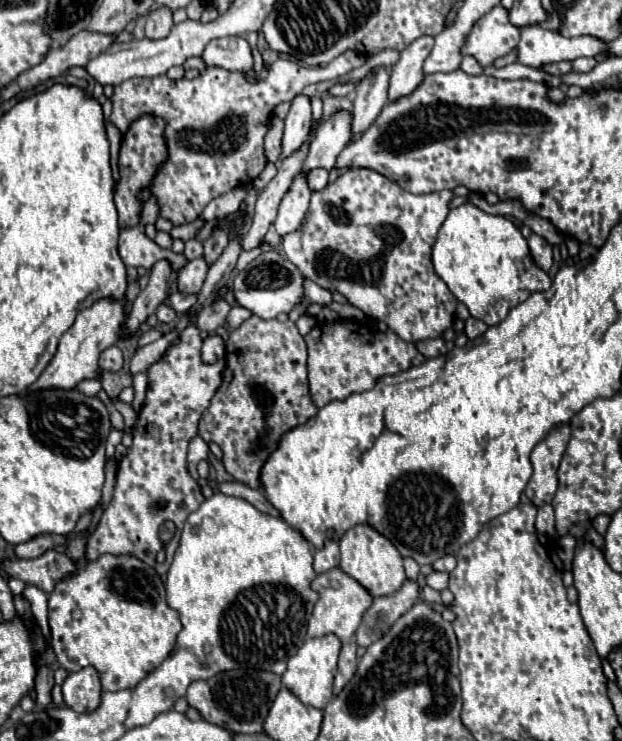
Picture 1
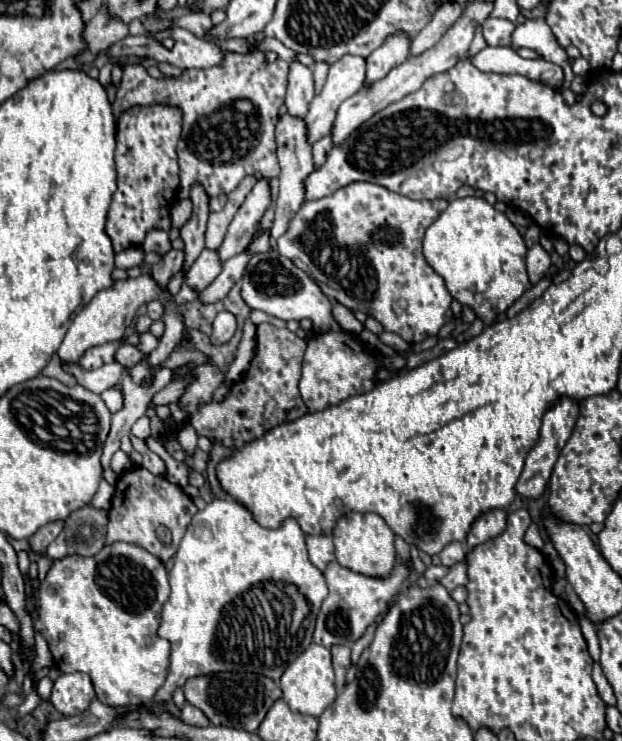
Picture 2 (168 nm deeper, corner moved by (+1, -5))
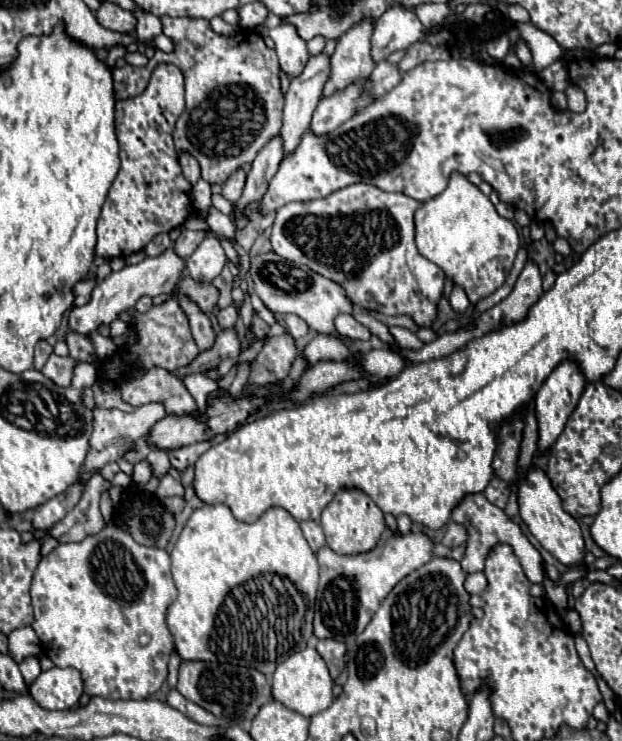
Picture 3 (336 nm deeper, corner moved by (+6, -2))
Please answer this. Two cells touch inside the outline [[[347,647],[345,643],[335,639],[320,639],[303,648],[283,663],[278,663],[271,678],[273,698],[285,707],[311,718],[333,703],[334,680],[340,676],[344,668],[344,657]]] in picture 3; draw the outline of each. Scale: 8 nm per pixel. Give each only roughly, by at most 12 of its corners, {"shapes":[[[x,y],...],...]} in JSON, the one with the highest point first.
{"shapes":[[[335,639],[315,641],[332,679],[344,668],[345,643]],[[314,644],[278,663],[273,698],[311,718],[334,679]]]}

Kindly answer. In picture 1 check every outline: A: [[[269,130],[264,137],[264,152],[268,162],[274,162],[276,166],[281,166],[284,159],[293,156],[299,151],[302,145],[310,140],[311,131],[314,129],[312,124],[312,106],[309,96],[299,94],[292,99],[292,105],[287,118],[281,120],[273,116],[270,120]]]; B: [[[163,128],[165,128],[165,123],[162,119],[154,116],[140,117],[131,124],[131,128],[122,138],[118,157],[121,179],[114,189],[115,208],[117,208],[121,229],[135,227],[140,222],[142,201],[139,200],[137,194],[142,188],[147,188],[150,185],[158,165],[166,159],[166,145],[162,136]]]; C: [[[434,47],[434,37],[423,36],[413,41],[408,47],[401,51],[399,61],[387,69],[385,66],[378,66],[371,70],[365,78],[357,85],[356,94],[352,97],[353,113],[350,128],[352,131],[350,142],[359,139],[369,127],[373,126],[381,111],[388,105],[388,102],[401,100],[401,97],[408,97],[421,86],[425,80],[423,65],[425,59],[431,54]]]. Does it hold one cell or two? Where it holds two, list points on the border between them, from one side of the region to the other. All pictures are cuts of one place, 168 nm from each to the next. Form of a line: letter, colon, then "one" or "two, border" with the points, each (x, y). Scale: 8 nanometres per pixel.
A: two, border (284, 120), (280, 152), (275, 162)
B: one
C: two, border (389, 69), (388, 85), (388, 101)

